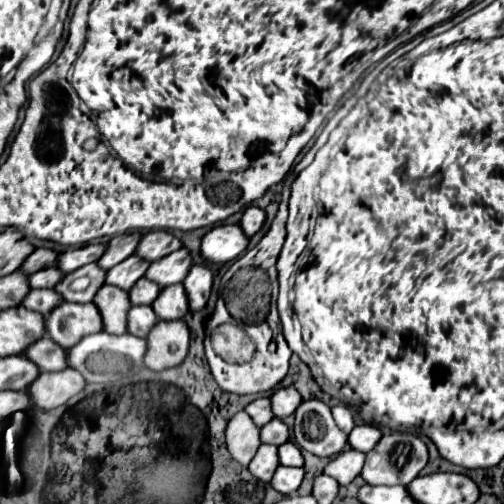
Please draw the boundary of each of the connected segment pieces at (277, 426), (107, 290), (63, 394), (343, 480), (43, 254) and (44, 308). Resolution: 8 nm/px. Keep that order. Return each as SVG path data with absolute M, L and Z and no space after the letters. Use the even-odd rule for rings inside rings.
M278 418L270 420L268 424L264 424L260 428L260 440L262 440L262 444L276 444L276 446L280 446L288 438L290 438L288 426L282 420L278 420Z
M104 284L96 292L96 298L92 302L96 304L96 308L102 316L104 332L114 334L114 336L126 332L126 312L130 310L128 292L116 288L116 286Z
M66 368L60 372L42 372L28 386L28 396L30 396L34 408L52 410L52 408L62 406L66 400L70 400L82 388L84 388L84 378L80 378L80 374L76 370Z
M344 450L344 452L340 452L338 456L334 456L326 464L324 474L336 478L340 486L346 486L346 484L350 484L360 474L362 464L364 464L364 454L362 452Z
M38 248L38 250L34 250L34 252L22 262L20 272L32 274L34 270L42 270L42 268L54 266L54 262L56 262L56 252L52 252L52 250L48 250L48 248Z
M30 290L20 306L24 306L26 310L40 312L42 316L48 316L52 312L52 308L58 306L60 302L62 302L62 298L54 290Z

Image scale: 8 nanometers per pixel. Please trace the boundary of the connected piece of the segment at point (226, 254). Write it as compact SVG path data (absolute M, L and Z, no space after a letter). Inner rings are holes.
M218 224L204 234L200 244L200 254L210 262L224 264L242 254L246 244L248 238L238 228L238 224Z

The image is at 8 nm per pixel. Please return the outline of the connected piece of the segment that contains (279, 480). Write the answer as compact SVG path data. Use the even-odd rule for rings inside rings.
M278 466L276 474L272 478L272 488L284 496L292 494L298 490L300 482L304 478L304 470L302 468L288 468L288 466Z

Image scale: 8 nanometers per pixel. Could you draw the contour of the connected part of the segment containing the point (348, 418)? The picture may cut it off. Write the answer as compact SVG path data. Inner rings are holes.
M334 406L332 408L332 416L334 416L334 420L336 420L336 424L338 424L338 428L342 430L342 432L346 432L346 434L350 434L350 430L354 428L354 420L352 420L352 412L346 408L346 406Z

